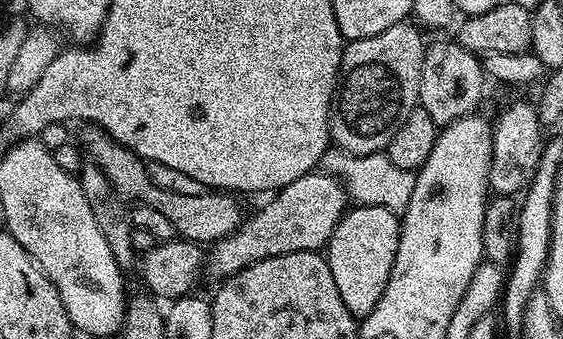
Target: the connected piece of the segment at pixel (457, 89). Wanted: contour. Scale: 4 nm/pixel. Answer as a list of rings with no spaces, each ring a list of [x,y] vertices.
[[[457,41],[434,43],[431,47],[429,44],[423,50],[418,102],[439,129],[477,112],[485,83],[488,83],[488,79],[483,72],[481,58],[475,52],[464,49]]]

